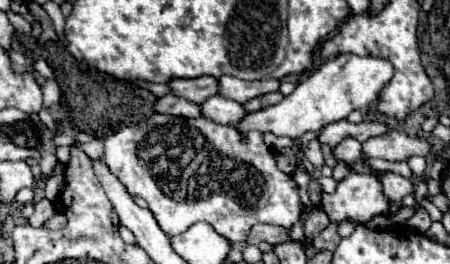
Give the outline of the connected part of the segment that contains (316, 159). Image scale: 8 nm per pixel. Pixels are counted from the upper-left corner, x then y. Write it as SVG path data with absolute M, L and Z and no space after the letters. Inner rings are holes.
M314 138L308 146L306 146L306 158L310 160L310 164L316 168L316 170L320 170L322 166L324 166L324 158L322 158L322 150L320 150L322 146L320 146L320 142L318 142L318 138Z

